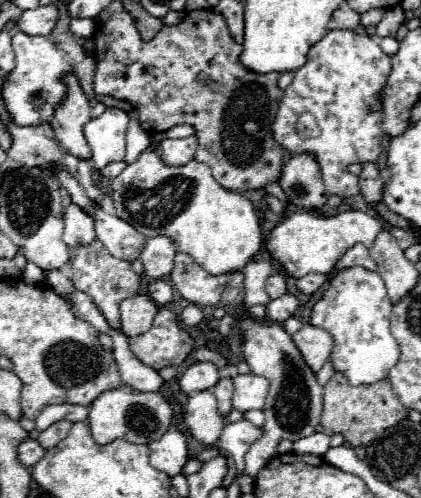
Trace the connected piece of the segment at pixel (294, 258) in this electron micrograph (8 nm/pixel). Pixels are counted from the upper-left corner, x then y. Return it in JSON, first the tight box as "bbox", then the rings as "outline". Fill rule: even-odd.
{"bbox":[264,211,384,279],"outline":[[[296,211],[270,231],[264,247],[284,265],[290,277],[300,279],[308,273],[328,273],[342,257],[342,251],[354,247],[356,243],[370,247],[380,231],[384,231],[382,221],[364,211],[344,211],[332,217],[324,217],[312,211]]]}

